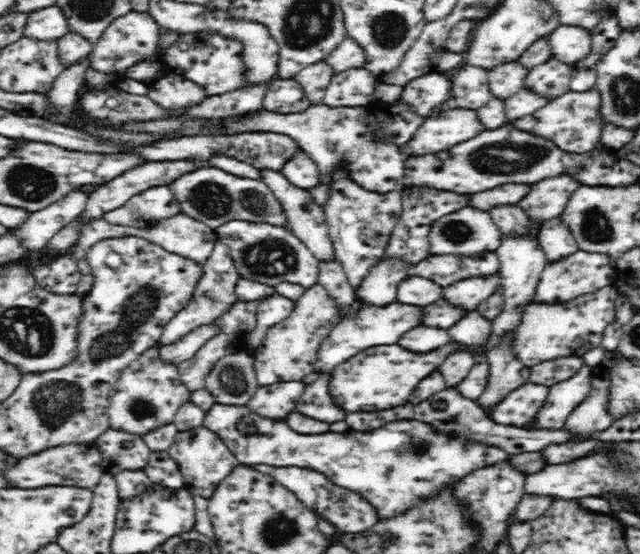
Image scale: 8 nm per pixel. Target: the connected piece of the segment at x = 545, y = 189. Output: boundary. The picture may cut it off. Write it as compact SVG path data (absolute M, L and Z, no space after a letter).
M562 174L558 178L546 178L531 185L526 196L517 204L525 213L537 222L546 222L559 218L569 196L581 184L571 176Z

